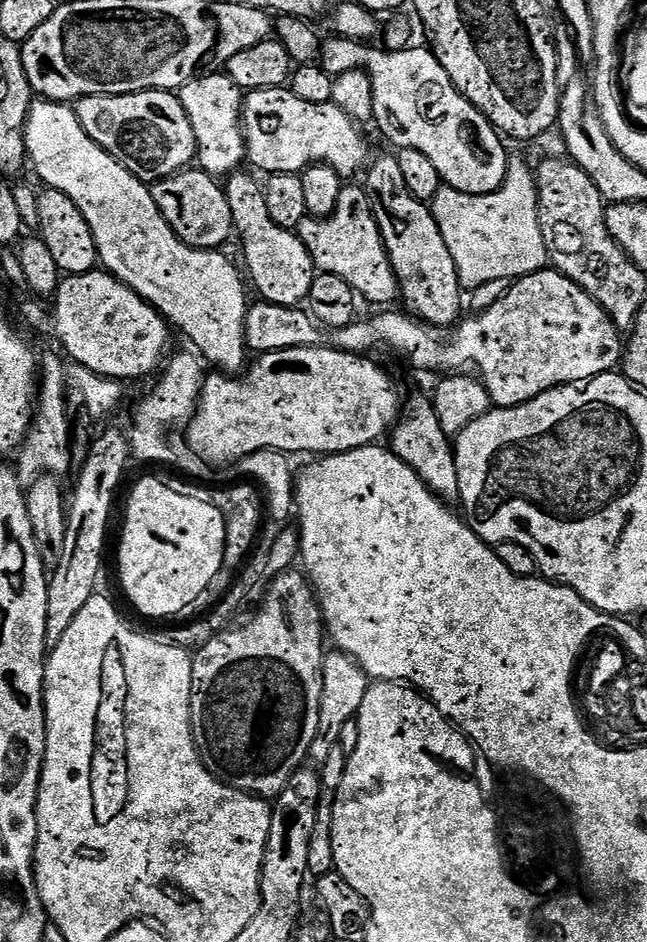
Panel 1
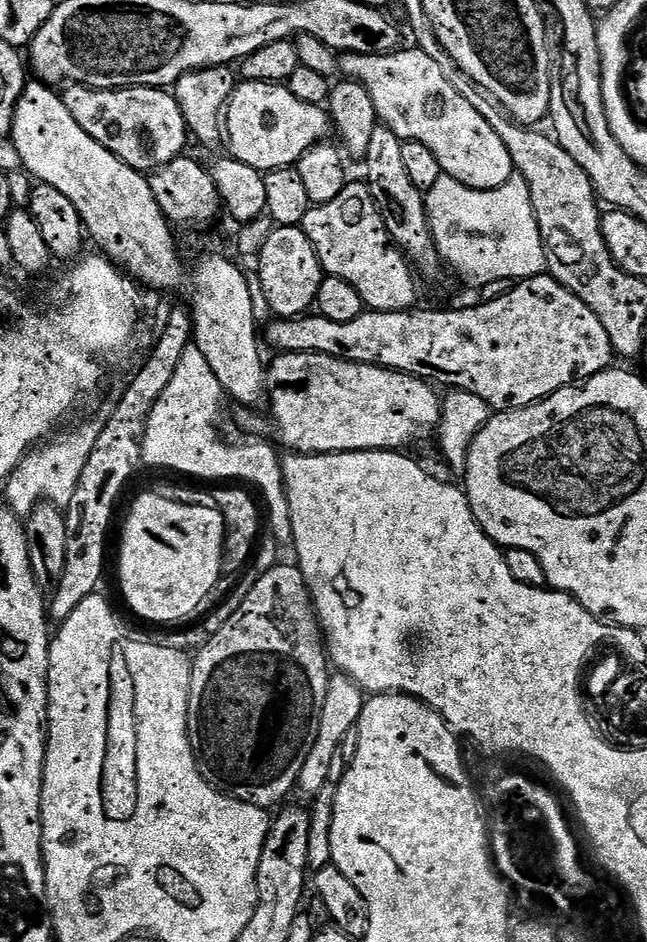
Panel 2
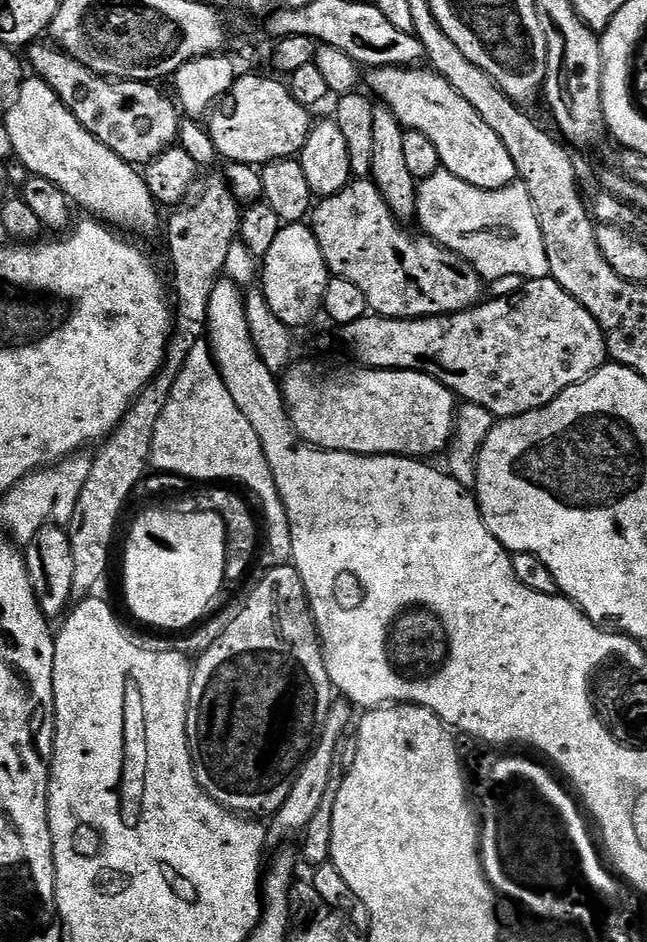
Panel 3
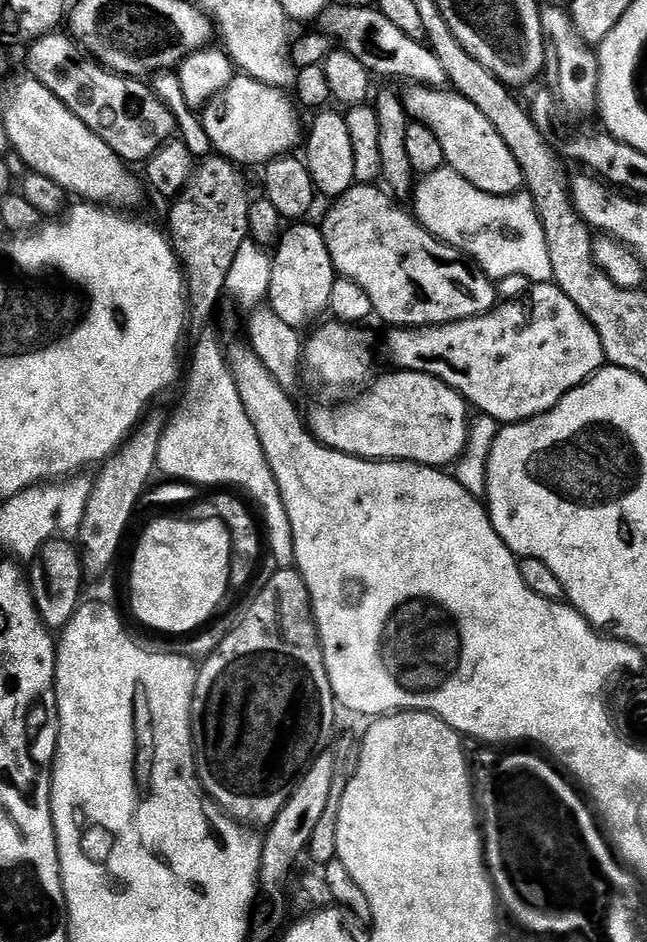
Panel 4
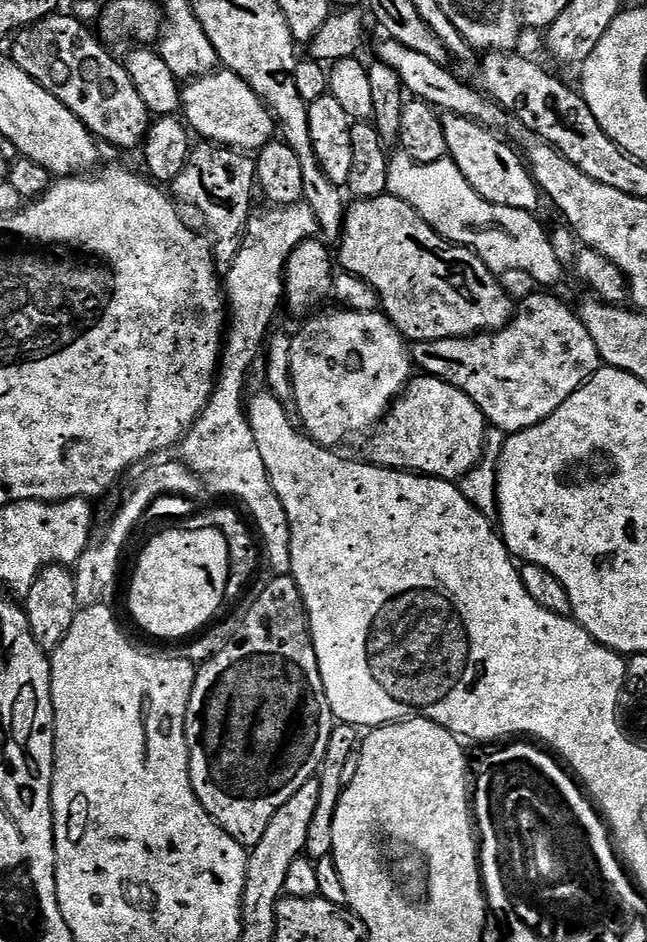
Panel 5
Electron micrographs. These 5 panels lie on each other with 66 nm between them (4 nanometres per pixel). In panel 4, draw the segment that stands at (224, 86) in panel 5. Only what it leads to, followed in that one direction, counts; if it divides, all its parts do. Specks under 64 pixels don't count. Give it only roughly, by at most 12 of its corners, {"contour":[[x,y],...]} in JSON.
{"contour":[[233,75],[202,108],[211,147],[263,166],[301,139],[281,89]]}

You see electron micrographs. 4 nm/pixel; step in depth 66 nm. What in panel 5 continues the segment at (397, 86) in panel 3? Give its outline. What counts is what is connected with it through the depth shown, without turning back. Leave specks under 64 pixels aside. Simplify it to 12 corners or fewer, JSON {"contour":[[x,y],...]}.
{"contour":[[470,118],[443,121],[448,156],[486,202],[539,213],[511,143]]}

